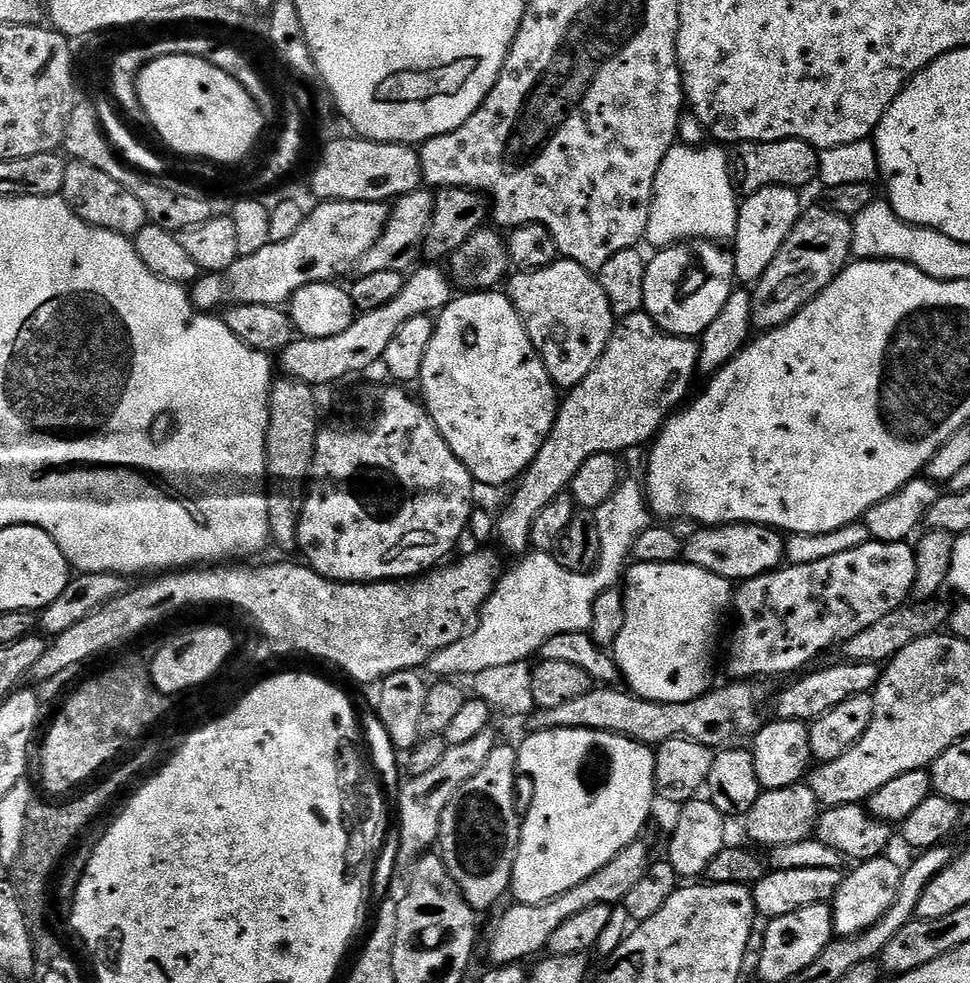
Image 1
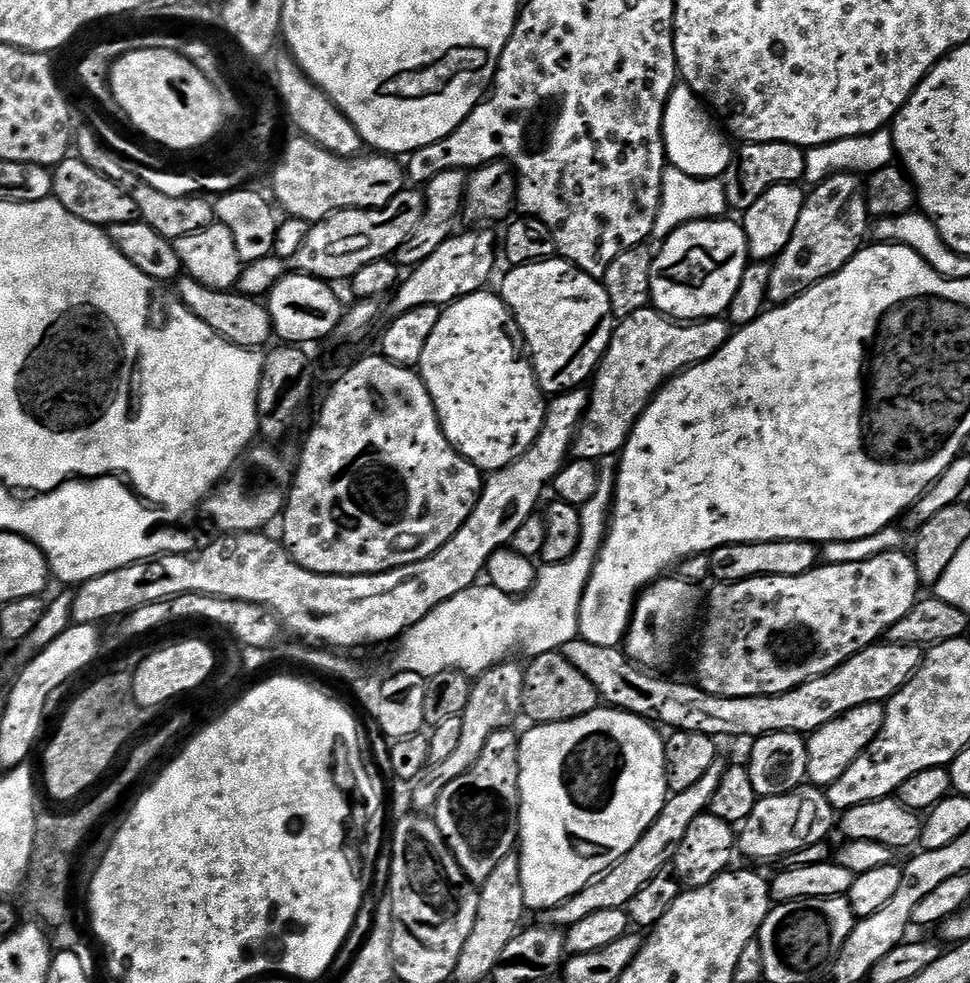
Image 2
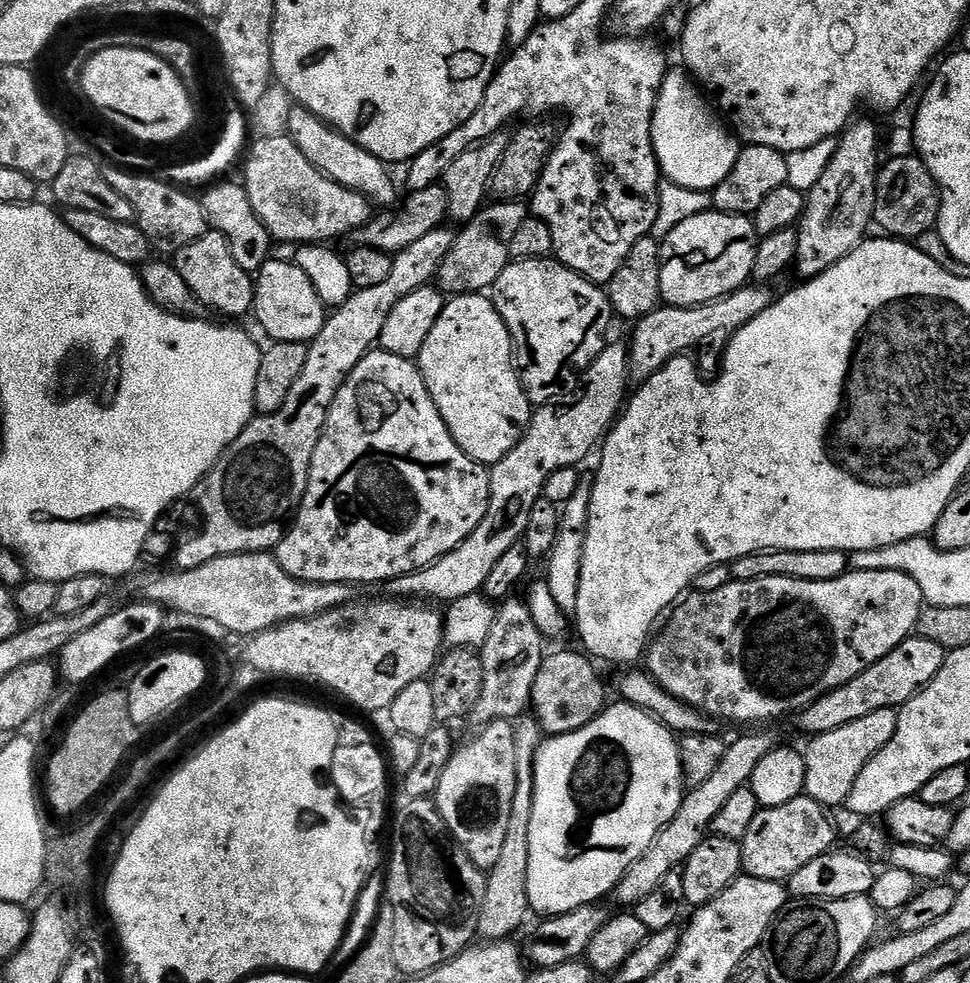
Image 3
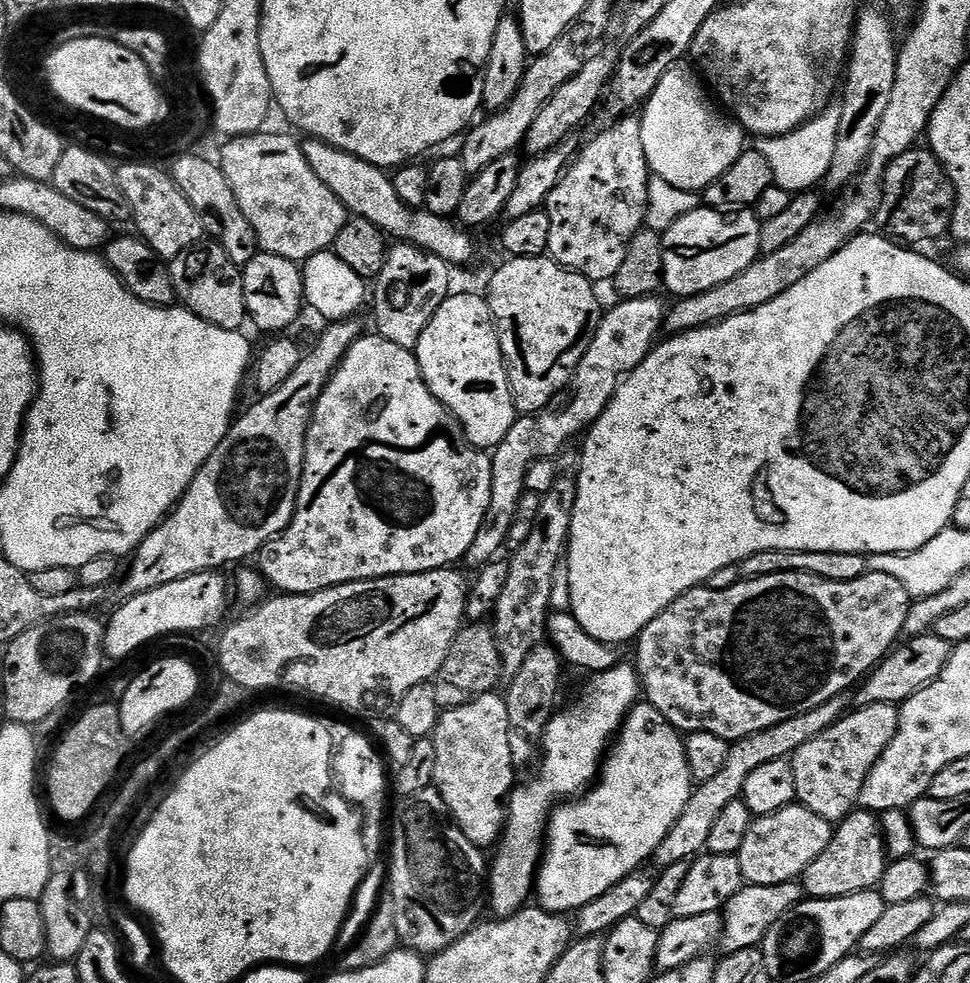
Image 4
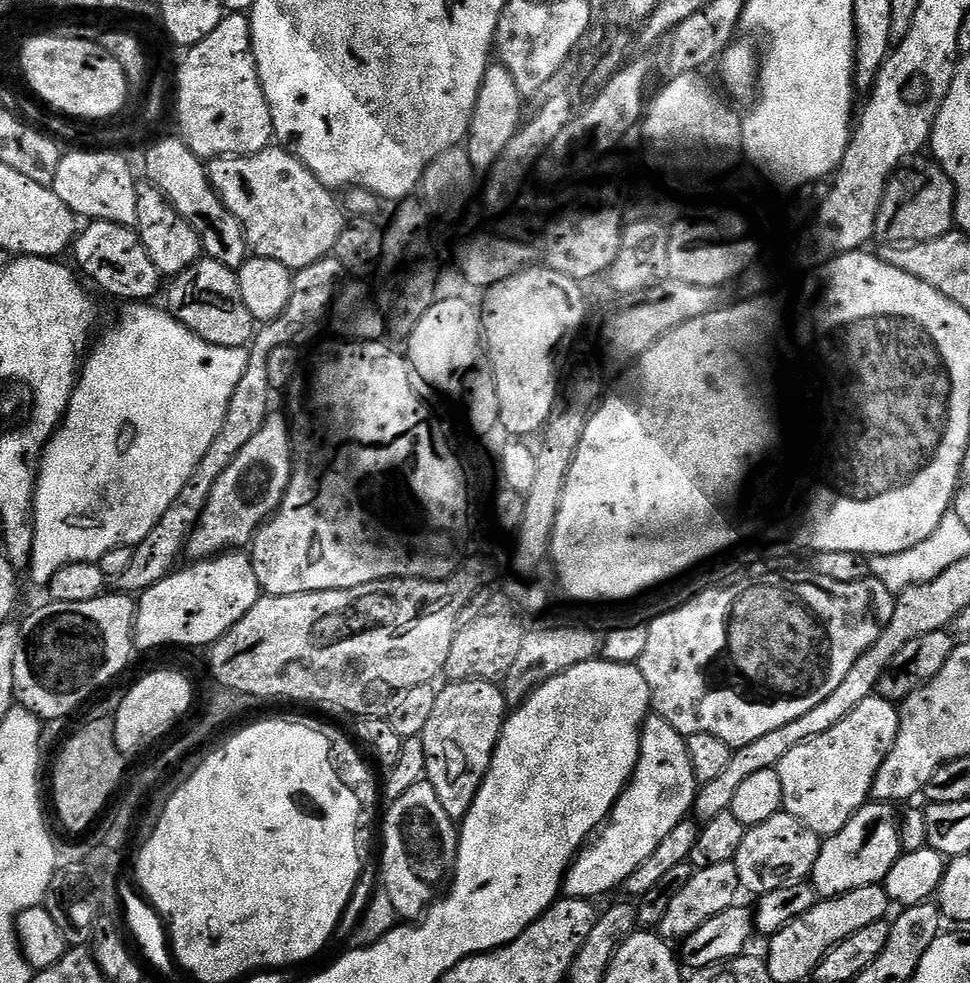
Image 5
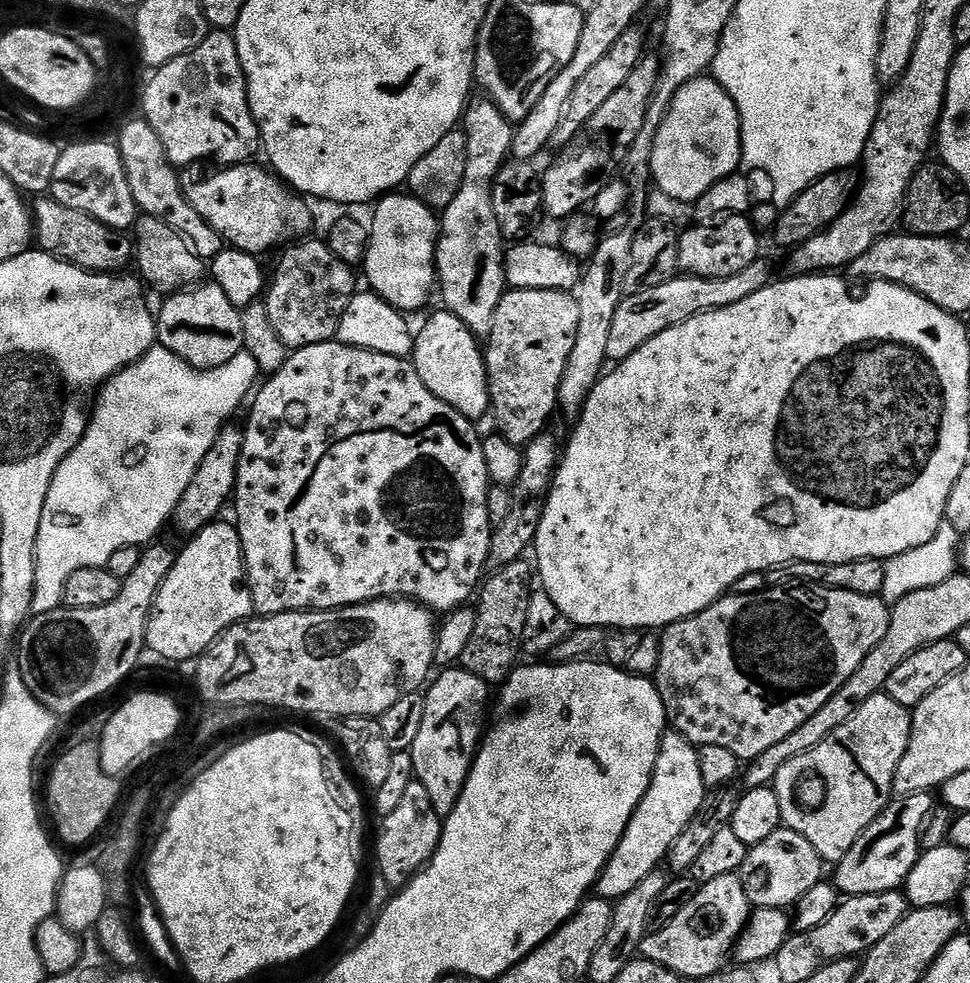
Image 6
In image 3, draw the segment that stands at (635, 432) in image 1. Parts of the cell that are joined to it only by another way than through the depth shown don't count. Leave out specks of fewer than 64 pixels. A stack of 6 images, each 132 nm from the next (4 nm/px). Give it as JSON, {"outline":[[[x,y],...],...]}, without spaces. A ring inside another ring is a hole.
{"outline":[[[749,282],[729,296],[712,300],[709,304],[699,304],[693,308],[661,306],[635,321],[632,344],[627,345],[631,379],[636,382],[648,380],[673,356],[687,353],[687,348],[692,348],[703,340],[712,340],[723,332],[734,333],[746,326],[772,305],[774,293],[768,288],[770,287],[760,282]]]}

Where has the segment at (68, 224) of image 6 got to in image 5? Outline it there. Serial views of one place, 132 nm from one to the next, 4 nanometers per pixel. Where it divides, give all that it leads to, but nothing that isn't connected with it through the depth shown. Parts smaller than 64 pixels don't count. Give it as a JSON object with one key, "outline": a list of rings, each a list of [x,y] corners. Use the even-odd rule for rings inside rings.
{"outline":[[[105,220],[85,223],[77,235],[75,252],[75,267],[81,273],[84,271],[106,295],[117,296],[123,302],[151,301],[151,296],[159,290],[162,283],[158,266],[150,262],[150,254],[146,254],[146,246],[142,246],[140,234],[135,228]]]}

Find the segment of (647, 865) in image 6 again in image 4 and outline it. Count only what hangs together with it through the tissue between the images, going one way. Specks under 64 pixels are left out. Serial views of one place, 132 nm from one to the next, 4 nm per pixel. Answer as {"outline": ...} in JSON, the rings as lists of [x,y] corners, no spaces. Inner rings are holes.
{"outline":[[[633,704],[632,711],[614,737],[595,783],[579,798],[553,807],[550,813],[546,827],[546,847],[534,885],[535,899],[540,899],[537,900],[539,907],[557,914],[575,913],[582,906],[594,902],[598,894],[606,894],[606,890],[613,888],[622,878],[637,871],[643,865],[640,863],[655,853],[662,838],[666,838],[670,826],[678,822],[693,791],[694,781],[686,766],[681,733],[670,722],[666,722],[666,718],[662,718],[662,714],[658,714],[652,704]]]}

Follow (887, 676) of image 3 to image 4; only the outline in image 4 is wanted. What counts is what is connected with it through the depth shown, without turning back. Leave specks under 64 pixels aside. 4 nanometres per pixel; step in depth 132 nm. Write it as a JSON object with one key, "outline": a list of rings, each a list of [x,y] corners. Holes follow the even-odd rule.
{"outline":[[[935,634],[905,639],[864,677],[862,683],[855,689],[855,692],[857,691],[855,703],[860,706],[866,704],[895,704],[899,706],[903,704],[905,700],[918,694],[918,690],[922,690],[930,682],[934,682],[934,678],[938,678],[938,674],[942,674],[953,647],[950,642],[938,638]]]}

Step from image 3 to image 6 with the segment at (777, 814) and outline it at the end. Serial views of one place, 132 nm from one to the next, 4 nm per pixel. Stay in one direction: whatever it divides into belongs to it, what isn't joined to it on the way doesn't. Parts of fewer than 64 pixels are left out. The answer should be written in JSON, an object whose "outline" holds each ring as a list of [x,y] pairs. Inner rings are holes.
{"outline":[[[781,826],[766,842],[758,842],[749,847],[746,854],[746,862],[739,870],[739,878],[746,890],[746,898],[753,908],[775,908],[791,909],[816,884],[821,883],[820,867],[822,861],[818,850],[802,838],[794,830]]]}

